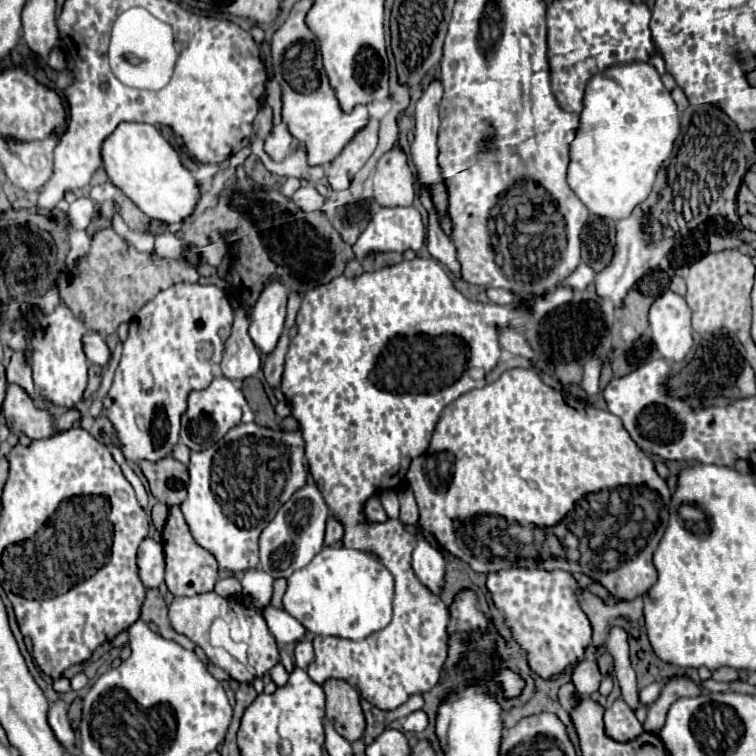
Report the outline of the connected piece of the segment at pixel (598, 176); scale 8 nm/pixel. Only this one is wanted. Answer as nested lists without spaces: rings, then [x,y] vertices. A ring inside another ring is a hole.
[[[651,63],[615,65],[603,73],[597,73],[587,85],[583,105],[581,125],[577,129],[577,137],[570,144],[567,182],[591,213],[615,221],[625,219],[641,201],[647,199],[661,163],[673,151],[673,143],[679,135],[677,105]]]

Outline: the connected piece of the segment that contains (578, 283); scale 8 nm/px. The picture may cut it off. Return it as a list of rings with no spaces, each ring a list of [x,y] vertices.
[[[581,263],[581,265],[573,271],[573,275],[563,281],[563,285],[571,287],[571,289],[575,289],[575,291],[583,291],[591,281],[593,281],[593,271],[591,271],[591,267],[587,267],[585,263]]]

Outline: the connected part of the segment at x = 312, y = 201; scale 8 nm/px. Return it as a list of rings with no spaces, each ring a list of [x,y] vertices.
[[[307,183],[307,185],[301,185],[297,191],[295,191],[295,195],[291,197],[303,211],[317,211],[317,209],[321,209],[323,207],[323,203],[325,203],[325,199],[319,195],[319,191],[311,185],[311,183]]]

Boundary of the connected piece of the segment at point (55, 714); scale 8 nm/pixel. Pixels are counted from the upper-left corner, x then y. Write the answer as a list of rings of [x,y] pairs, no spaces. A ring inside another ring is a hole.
[[[57,701],[51,705],[49,709],[49,725],[57,737],[57,741],[63,745],[63,749],[67,751],[73,751],[75,749],[75,733],[69,725],[69,719],[67,719],[67,703],[65,701]]]

